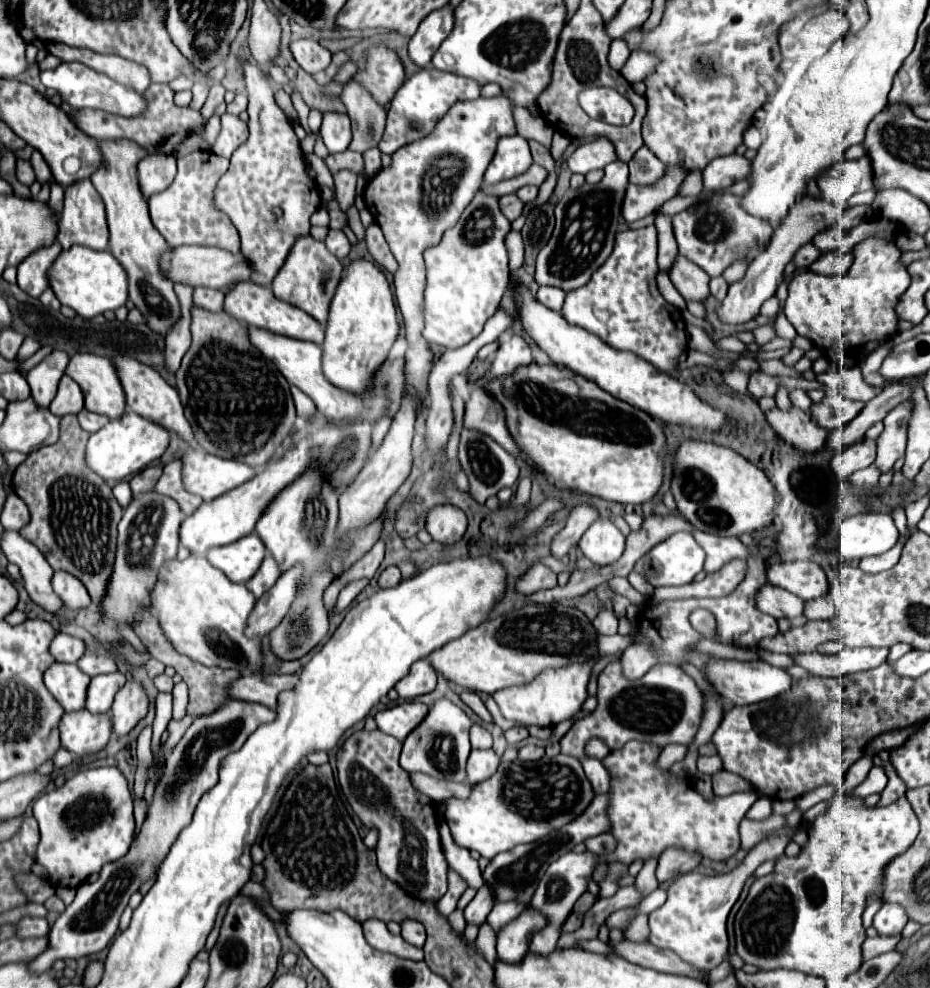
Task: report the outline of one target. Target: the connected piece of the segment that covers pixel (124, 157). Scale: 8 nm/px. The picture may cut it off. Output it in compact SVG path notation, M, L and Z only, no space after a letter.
M127 139L103 141L101 151L105 151L107 165L101 167L101 171L97 171L91 181L107 209L107 225L111 233L109 249L129 275L129 299L133 301L135 309L139 309L145 317L145 325L165 339L171 327L181 319L181 305L173 289L173 279L169 279L161 269L161 261L169 251L169 245L153 227L147 199L143 197L137 181L137 163L147 157L147 151L137 147L137 143L129 143Z

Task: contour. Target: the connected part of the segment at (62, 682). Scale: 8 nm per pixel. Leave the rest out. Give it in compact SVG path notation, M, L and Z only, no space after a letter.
M53 663L45 671L43 681L49 693L61 703L65 713L81 711L85 707L85 687L89 685L89 677L77 671L75 665Z

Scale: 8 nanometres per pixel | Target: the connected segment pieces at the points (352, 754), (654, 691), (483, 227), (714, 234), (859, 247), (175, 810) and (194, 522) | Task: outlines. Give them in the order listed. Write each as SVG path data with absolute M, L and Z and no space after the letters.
M359 731L353 733L343 747L337 753L337 769L339 769L339 785L345 793L351 809L361 819L361 823L367 829L375 829L379 833L377 841L377 865L381 873L397 883L407 895L419 899L419 901L439 901L447 893L447 861L441 851L441 839L439 839L439 827L435 817L435 803L427 797L423 797L413 785L409 775L399 767L399 753L401 753L401 741L393 739L391 735L385 735L381 731Z
M611 661L597 679L597 707L587 717L575 721L575 725L561 739L561 753L577 757L585 769L587 779L593 783L595 793L609 791L609 771L603 761L589 757L585 745L591 739L601 739L605 745L615 751L621 749L627 741L643 741L659 745L661 749L671 743L689 745L697 731L701 717L703 695L697 683L679 667L653 667L641 679L627 679L621 671L619 661Z
M477 193L455 227L445 231L441 243L425 249L427 287L423 299L423 337L427 343L457 349L477 337L485 321L497 311L509 287L509 255L505 237L511 223L501 215L497 197Z
M713 195L703 203L697 203L673 217L673 233L679 245L679 253L697 263L705 273L721 275L733 259L741 255L759 253L769 243L773 229L769 223L761 223L761 219L753 219L745 215L739 205L739 197L733 195Z
M867 237L857 243L851 253L855 257L853 265L841 277L821 277L809 273L809 269L799 271L789 281L789 295L783 309L801 337L811 339L829 359L837 355L841 365L855 365L855 361L865 357L869 347L875 351L895 335L899 319L893 307L911 283L895 243L881 237Z
M227 701L207 715L193 719L191 727L183 739L173 747L167 757L167 769L161 783L155 787L153 803L149 807L149 817L145 819L139 837L133 841L129 853L123 859L107 863L95 883L83 883L77 887L77 895L71 905L57 917L49 931L47 949L37 955L29 967L33 971L47 971L57 959L79 959L103 951L115 937L119 927L119 917L127 907L133 891L137 891L143 881L155 875L169 847L175 843L183 827L191 823L193 811L201 795L219 781L219 761L243 747L247 737L265 721L273 719L273 711L259 703L249 701Z
M301 443L301 447L297 447L297 451L293 451L293 455L285 455L285 459L277 459L277 463L269 461L267 469L261 471L257 475L257 479L251 479L249 483L243 483L241 487L221 495L221 499L217 499L217 501L201 503L201 507L193 515L185 517L181 523L181 529L179 529L181 545L187 547L191 551L191 555L203 557L213 547L229 545L229 543L253 533L255 523L261 517L261 511L265 509L265 503L269 503L269 499L273 499L273 495L277 495L277 491L281 491L281 487L287 487L293 479L297 479L297 475L301 475L301 471L305 471L305 463L309 463L309 443Z

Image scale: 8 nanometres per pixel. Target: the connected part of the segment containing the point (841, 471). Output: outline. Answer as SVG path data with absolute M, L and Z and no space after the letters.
M861 439L849 447L845 447L843 451L839 451L833 459L833 471L837 473L839 479L849 477L853 471L865 469L869 465L873 465L877 457L877 447L873 439Z

